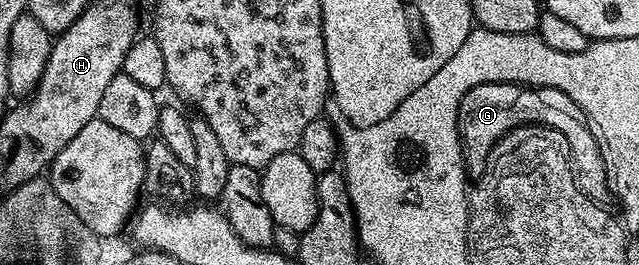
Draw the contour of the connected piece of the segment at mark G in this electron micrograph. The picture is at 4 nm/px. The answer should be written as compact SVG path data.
M515 83L479 85L462 99L458 123L460 144L464 146L464 167L469 178L483 175L490 151L511 129L520 125L545 125L566 135L566 143L570 143L572 148L572 174L584 198L592 203L608 203L604 201L613 200L606 163L602 163L602 151L594 139L594 131L590 131L582 107L578 107L578 103L574 103L574 99L562 91L525 87Z

